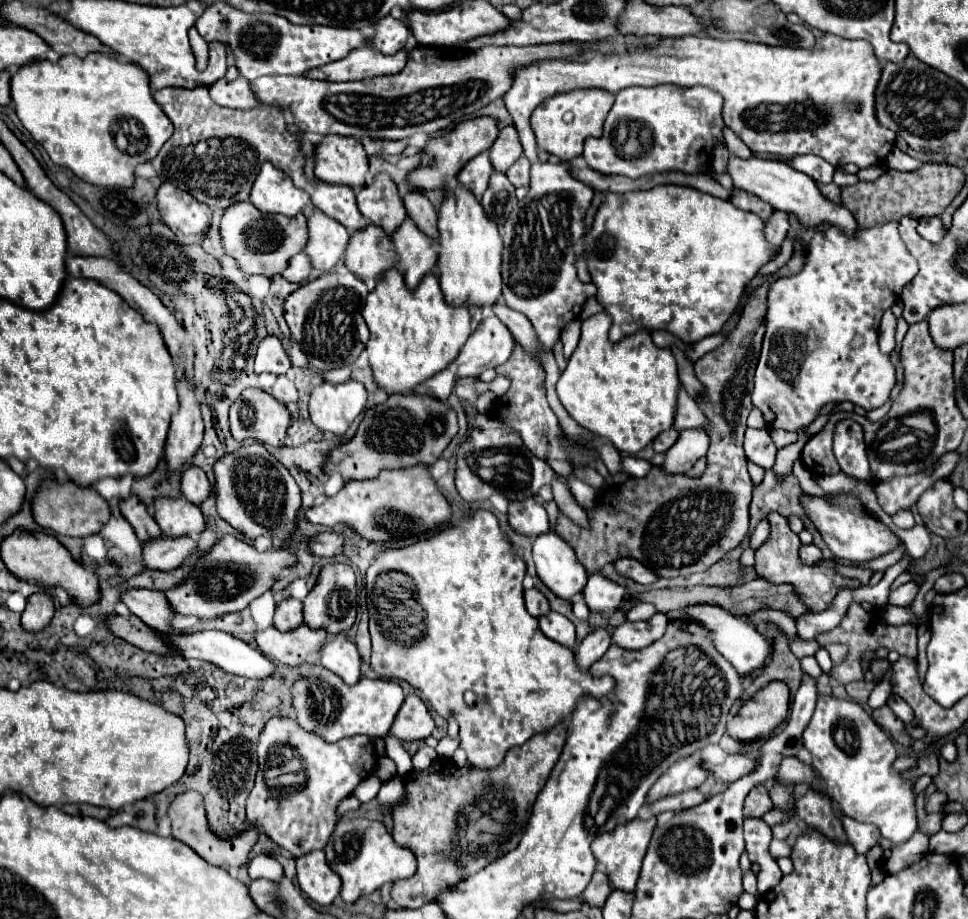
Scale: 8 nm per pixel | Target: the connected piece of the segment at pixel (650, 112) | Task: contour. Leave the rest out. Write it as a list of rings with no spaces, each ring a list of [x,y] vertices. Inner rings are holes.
[[[656,86],[624,88],[606,116],[600,138],[584,142],[586,164],[602,174],[622,174],[642,178],[656,172],[702,174],[706,162],[712,162],[716,142],[724,136],[722,98],[714,90],[694,86]]]

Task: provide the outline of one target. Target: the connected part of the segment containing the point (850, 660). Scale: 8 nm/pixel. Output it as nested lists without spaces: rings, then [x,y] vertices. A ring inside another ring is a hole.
[[[852,604],[848,608],[846,616],[842,618],[842,622],[832,632],[826,632],[826,634],[818,636],[816,640],[822,646],[824,644],[844,644],[844,646],[848,646],[846,660],[840,664],[840,668],[834,668],[834,674],[832,674],[832,678],[838,680],[840,684],[848,684],[848,682],[856,682],[856,680],[864,678],[862,668],[860,668],[860,656],[862,656],[864,650],[878,650],[878,648],[886,646],[888,650],[898,650],[898,654],[904,654],[904,656],[910,656],[910,658],[916,658],[916,654],[918,654],[918,648],[916,648],[916,626],[914,624],[888,626],[888,624],[876,622],[876,614],[866,612],[860,604]]]

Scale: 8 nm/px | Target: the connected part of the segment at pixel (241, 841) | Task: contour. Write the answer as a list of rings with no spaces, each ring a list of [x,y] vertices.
[[[194,790],[182,792],[174,798],[174,802],[168,808],[168,816],[172,820],[172,836],[176,840],[186,842],[192,850],[196,850],[204,860],[208,860],[214,866],[242,866],[248,858],[250,848],[256,844],[258,840],[258,830],[256,828],[248,828],[246,832],[242,832],[240,836],[232,838],[232,840],[220,840],[216,838],[206,824],[206,816],[204,816],[204,806],[202,806],[202,796]]]

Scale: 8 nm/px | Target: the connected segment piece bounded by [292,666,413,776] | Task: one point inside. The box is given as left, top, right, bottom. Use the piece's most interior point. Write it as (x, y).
(325, 704)

